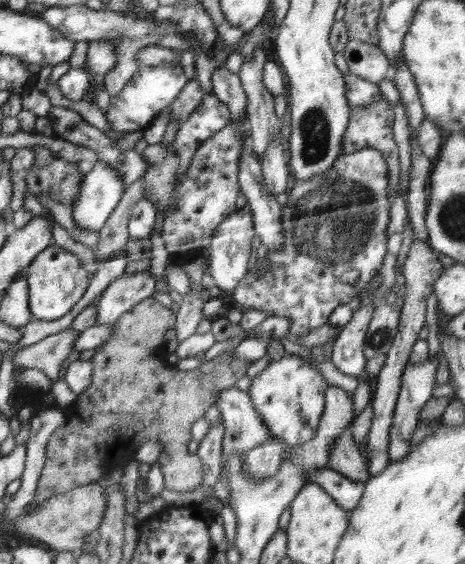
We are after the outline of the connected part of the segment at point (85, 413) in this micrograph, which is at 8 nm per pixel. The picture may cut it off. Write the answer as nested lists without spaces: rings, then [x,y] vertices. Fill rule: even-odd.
[[[151,296],[113,322],[114,334],[106,344],[96,348],[96,354],[89,359],[93,368],[91,384],[84,393],[77,395],[72,404],[64,408],[66,422],[50,436],[49,444],[45,448],[45,466],[42,467],[33,499],[26,506],[26,513],[38,508],[38,505],[51,496],[87,484],[102,483],[106,474],[114,466],[120,465],[122,458],[134,459],[138,448],[148,440],[157,441],[163,446],[157,463],[163,472],[165,491],[192,491],[200,486],[205,472],[202,459],[197,453],[188,451],[191,426],[204,417],[206,410],[215,404],[220,391],[234,387],[236,382],[246,376],[253,363],[251,360],[240,360],[232,350],[200,362],[200,367],[194,371],[179,370],[177,364],[165,364],[167,353],[164,334],[175,325],[175,314],[175,310],[165,308]]]

